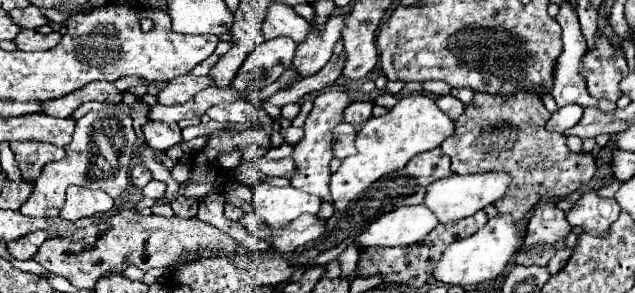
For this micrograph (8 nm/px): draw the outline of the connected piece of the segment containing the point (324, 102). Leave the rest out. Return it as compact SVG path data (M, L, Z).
M330 89L330 91L324 91L320 93L316 99L314 99L314 109L310 111L308 119L306 119L306 125L304 125L304 139L296 145L292 157L296 161L296 175L292 177L292 185L300 191L306 191L306 193L312 193L312 195L318 195L320 199L324 201L330 201L330 191L328 191L328 181L330 181L330 159L334 157L332 153L332 147L334 147L334 133L332 129L344 121L344 109L350 105L350 95L342 89Z

